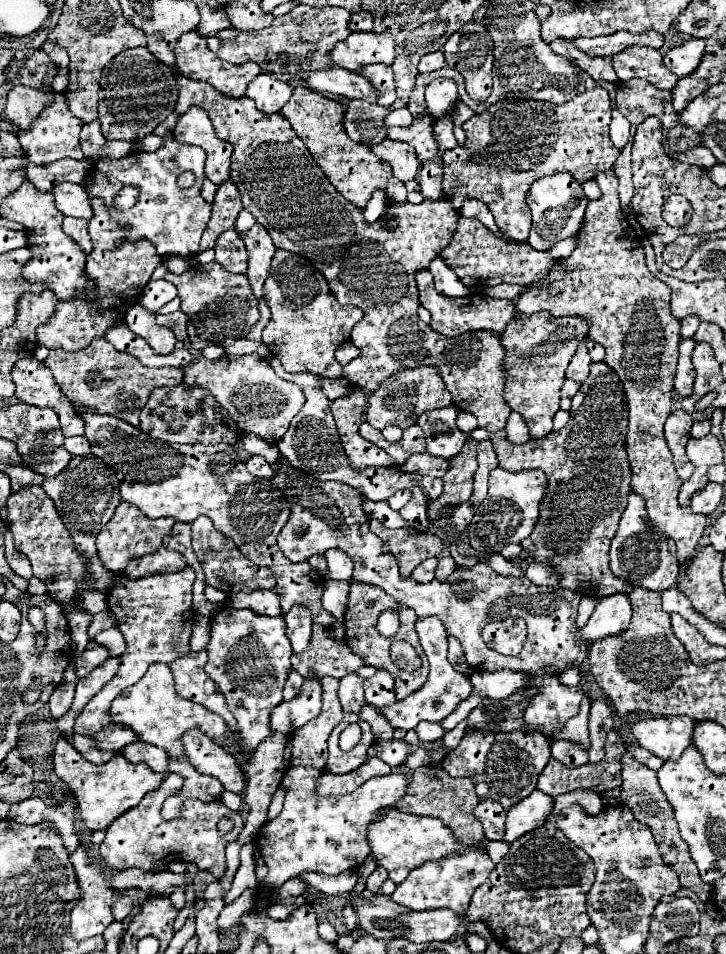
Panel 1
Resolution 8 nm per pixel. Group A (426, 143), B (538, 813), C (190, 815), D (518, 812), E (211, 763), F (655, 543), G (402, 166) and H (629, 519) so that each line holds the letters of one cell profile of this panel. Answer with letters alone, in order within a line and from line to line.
A
B D
C
E
F H
G

